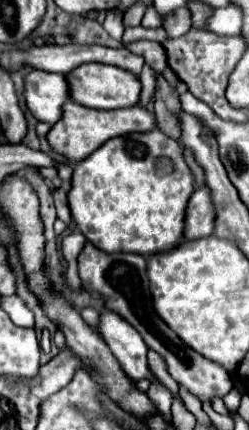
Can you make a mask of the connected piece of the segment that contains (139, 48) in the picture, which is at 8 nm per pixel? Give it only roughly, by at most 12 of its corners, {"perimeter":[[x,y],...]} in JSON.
{"perimeter":[[155,41],[125,45],[141,55],[149,67],[161,73],[167,65],[167,53]]}

